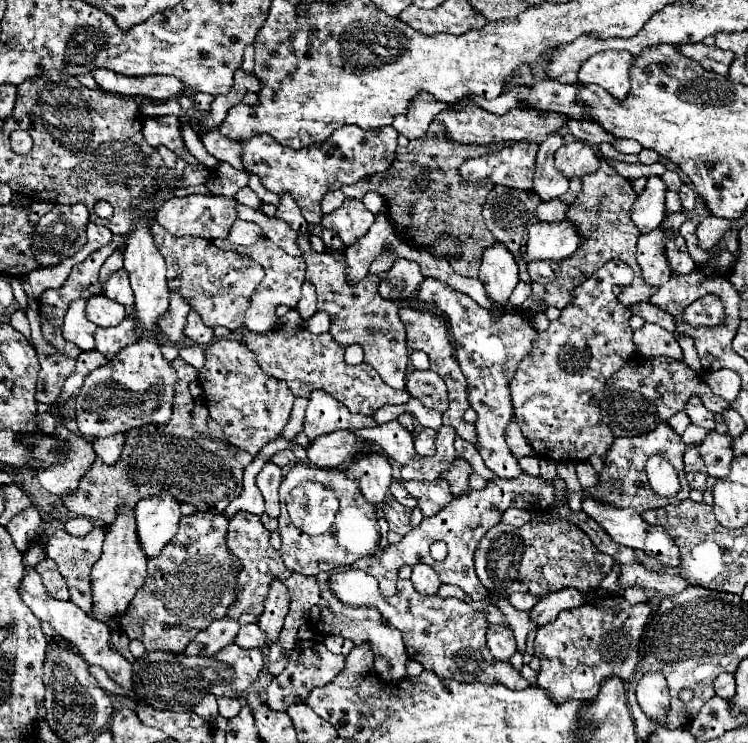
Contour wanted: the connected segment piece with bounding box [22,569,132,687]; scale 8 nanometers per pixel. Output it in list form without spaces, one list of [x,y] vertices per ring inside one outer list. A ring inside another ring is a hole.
[[[24,569],[22,599],[24,599],[24,603],[34,611],[34,615],[36,615],[40,621],[52,623],[52,627],[56,629],[58,635],[62,635],[62,637],[68,639],[72,645],[76,645],[78,651],[82,653],[82,657],[84,657],[90,665],[98,665],[98,667],[106,669],[108,675],[110,675],[110,679],[116,681],[116,683],[122,685],[122,687],[130,687],[130,685],[132,685],[132,665],[130,665],[120,653],[116,653],[116,651],[110,649],[110,643],[108,643],[110,629],[108,629],[104,623],[100,623],[100,621],[88,617],[80,607],[74,607],[74,603],[70,603],[70,601],[64,603],[64,601],[50,599],[46,587],[42,585],[40,575],[38,575],[34,569],[30,569],[30,571]]]

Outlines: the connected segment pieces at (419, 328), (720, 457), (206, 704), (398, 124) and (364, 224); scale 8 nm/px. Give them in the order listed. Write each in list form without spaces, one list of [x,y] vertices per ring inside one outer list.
[[[402,307],[400,309],[400,319],[406,327],[406,341],[408,341],[408,347],[410,349],[418,349],[418,351],[424,351],[428,353],[428,359],[430,359],[430,369],[436,371],[446,387],[448,387],[448,395],[450,395],[450,407],[448,411],[442,415],[442,421],[444,425],[452,425],[456,427],[458,435],[470,443],[476,443],[476,429],[474,425],[468,425],[464,423],[462,415],[464,411],[470,407],[468,399],[466,399],[466,377],[462,375],[460,367],[458,367],[458,361],[454,359],[454,349],[450,345],[450,335],[448,335],[448,329],[446,329],[446,321],[440,317],[440,315],[434,315],[426,309],[416,309],[416,307]]]
[[[710,431],[704,443],[698,445],[700,457],[704,459],[706,471],[710,477],[722,479],[730,471],[732,463],[732,449],[730,449],[730,435],[720,435],[716,431]]]
[[[206,695],[200,705],[194,709],[194,713],[202,719],[206,719],[206,723],[210,723],[210,727],[214,727],[214,719],[218,715],[218,707],[216,707],[216,697],[214,695]]]
[[[418,95],[418,99],[414,99],[414,103],[410,105],[410,111],[406,115],[394,117],[392,125],[404,137],[420,139],[434,121],[434,115],[442,113],[446,107],[448,103],[438,103],[432,95]]]
[[[346,199],[342,207],[324,215],[322,219],[322,225],[326,229],[336,231],[346,247],[352,245],[356,239],[360,239],[370,229],[372,223],[374,213],[370,213],[360,199]]]

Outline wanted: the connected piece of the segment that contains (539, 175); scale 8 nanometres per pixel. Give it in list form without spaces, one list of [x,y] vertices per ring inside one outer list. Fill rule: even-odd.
[[[544,141],[540,143],[538,157],[536,157],[536,175],[534,175],[534,193],[540,201],[558,199],[568,191],[568,179],[556,171],[554,167],[554,153],[558,147]]]

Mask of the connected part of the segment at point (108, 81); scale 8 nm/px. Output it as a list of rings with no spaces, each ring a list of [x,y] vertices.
[[[96,69],[92,71],[92,77],[100,83],[104,91],[124,95],[124,97],[146,97],[152,101],[166,101],[186,91],[186,83],[170,75],[126,77],[126,75],[114,75],[114,71]]]

